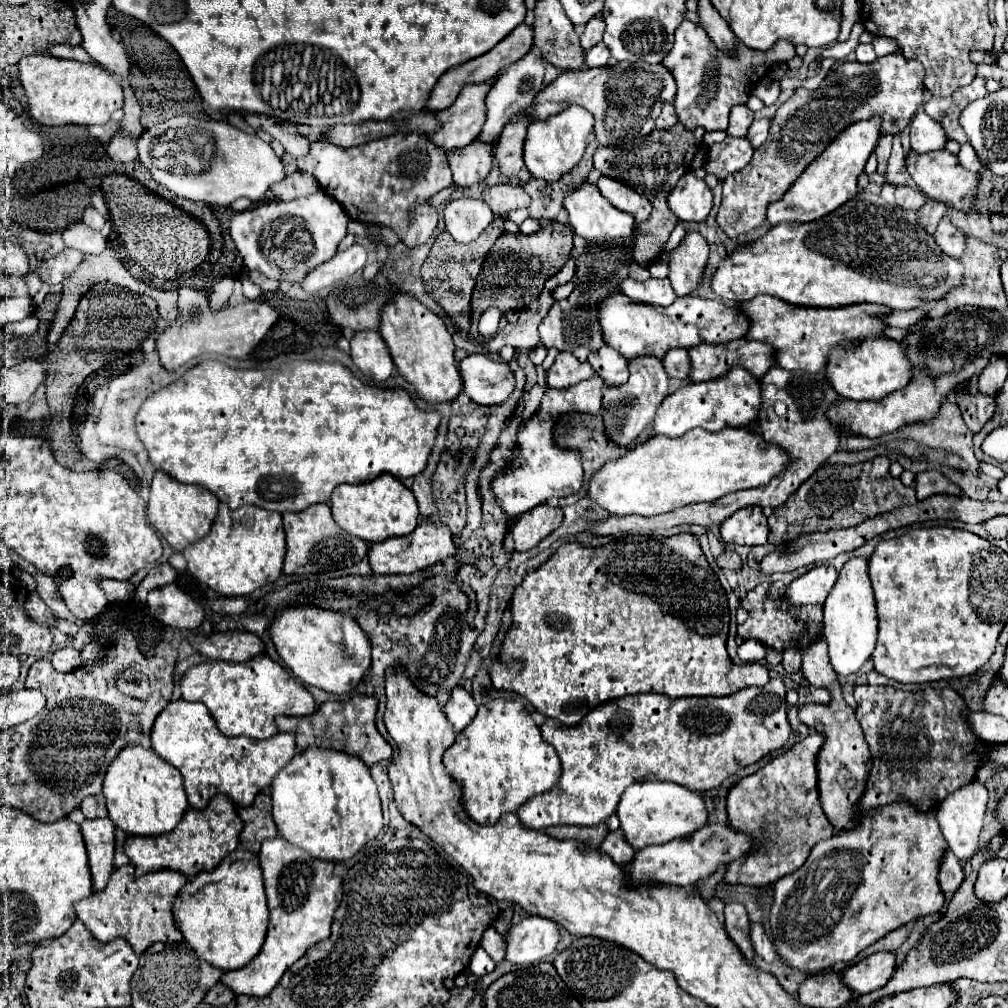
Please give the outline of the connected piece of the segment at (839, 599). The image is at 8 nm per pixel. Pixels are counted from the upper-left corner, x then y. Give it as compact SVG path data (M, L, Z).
M853 556L841 568L835 586L825 600L823 636L829 644L831 666L839 676L855 674L871 658L877 640L877 610L867 570L867 558Z

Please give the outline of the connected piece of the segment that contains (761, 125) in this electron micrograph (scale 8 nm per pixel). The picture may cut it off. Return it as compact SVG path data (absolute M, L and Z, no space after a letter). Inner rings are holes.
M755 120L749 128L749 134L747 134L747 140L751 142L753 148L759 148L765 140L767 140L767 132L769 132L769 120Z

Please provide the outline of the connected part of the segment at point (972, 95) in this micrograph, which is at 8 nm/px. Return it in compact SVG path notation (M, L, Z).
M977 76L969 86L959 88L959 92L955 92L949 98L931 98L925 104L925 112L933 118L933 120L941 120L945 134L949 140L957 140L959 144L967 142L967 134L963 132L961 124L959 124L959 116L961 112L967 108L969 102L979 100L987 94L985 90L985 78Z

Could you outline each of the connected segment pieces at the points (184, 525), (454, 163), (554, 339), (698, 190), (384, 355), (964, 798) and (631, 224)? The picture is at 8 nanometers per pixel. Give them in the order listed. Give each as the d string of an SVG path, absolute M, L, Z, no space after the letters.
M155 472L147 508L149 520L175 550L183 550L191 540L203 538L211 530L211 524L217 516L217 506L219 500L211 490L195 484L181 484L167 472Z
M477 138L463 148L449 150L447 160L453 170L453 182L459 188L467 188L489 174L493 166L493 150L491 144L485 144Z
M597 304L589 310L563 310L561 306L553 306L553 310L543 318L539 334L545 348L557 348L559 352L567 350L581 362L587 362L587 354L603 346L603 336L597 322Z
M687 172L667 196L667 204L679 220L703 222L711 212L713 194L705 180L697 178L693 172Z
M377 330L355 332L351 338L351 358L355 366L375 382L383 382L393 374L389 348Z
M977 780L967 784L965 788L959 788L959 792L953 792L951 796L947 796L947 800L939 806L939 810L937 810L939 826L943 830L945 840L949 842L951 852L959 860L969 860L977 852L983 850L983 846L979 846L979 832L983 826L985 808L987 808L987 788L985 788L985 784L981 784Z
M581 184L575 192L571 192L565 198L565 208L569 212L569 222L573 226L573 232L579 234L585 240L615 240L615 238L633 238L637 234L635 228L635 216L617 210L609 200L605 200L593 184Z

